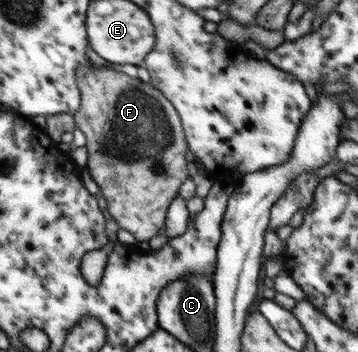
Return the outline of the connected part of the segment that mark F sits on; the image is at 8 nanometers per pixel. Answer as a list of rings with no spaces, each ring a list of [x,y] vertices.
[[[80,67],[76,69],[76,81],[81,93],[81,105],[73,117],[77,129],[86,136],[86,168],[102,189],[108,205],[114,205],[110,213],[119,227],[133,234],[137,243],[150,243],[153,237],[159,235],[161,227],[164,227],[166,209],[176,193],[179,193],[182,182],[189,177],[186,161],[188,147],[180,117],[168,99],[150,83],[144,83],[140,78],[130,77],[111,67]]]

